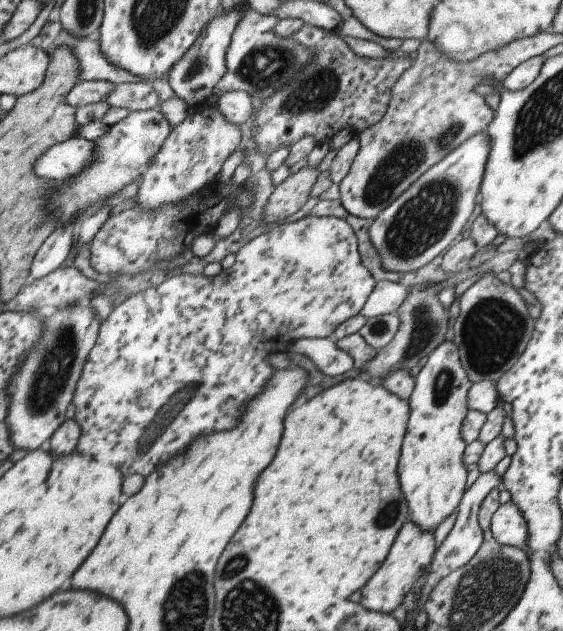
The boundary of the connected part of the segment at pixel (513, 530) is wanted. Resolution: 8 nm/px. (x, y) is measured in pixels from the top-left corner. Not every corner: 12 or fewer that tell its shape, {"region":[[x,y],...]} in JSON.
{"region":[[512,501],[491,520],[497,543],[526,550],[529,530]]}

